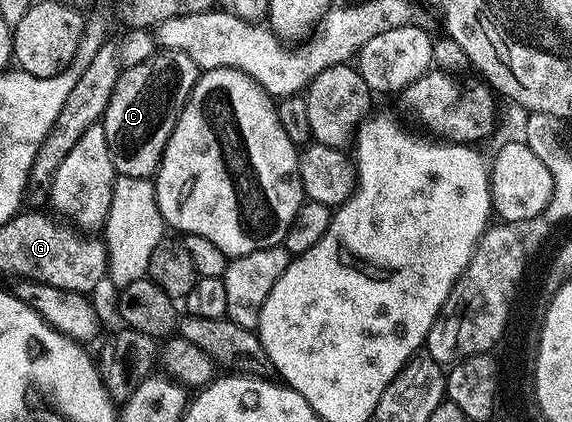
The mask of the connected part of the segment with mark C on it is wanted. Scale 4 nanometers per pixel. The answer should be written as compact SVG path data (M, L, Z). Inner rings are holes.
M168 49L154 53L150 59L139 65L125 67L122 70L119 81L115 85L115 93L111 93L103 116L107 133L107 149L111 149L113 169L118 176L126 175L143 179L156 176L167 141L175 129L177 118L181 116L181 110L185 108L185 102L189 100L189 95L193 92L198 78L199 69L195 61L191 61L191 57L187 57L182 51Z

